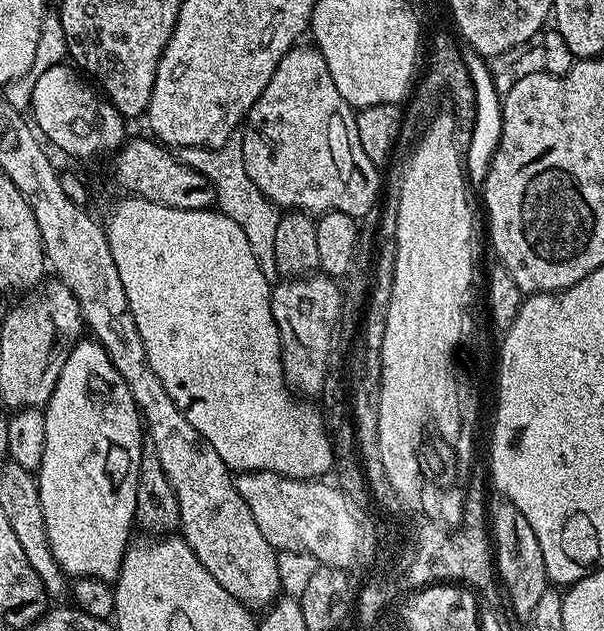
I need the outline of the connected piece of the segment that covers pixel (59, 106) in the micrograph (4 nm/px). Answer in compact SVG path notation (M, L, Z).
M54 63L50 69L46 69L36 76L30 104L30 112L32 111L30 119L34 124L35 130L49 144L52 142L58 150L65 151L66 154L73 155L76 159L96 159L99 155L106 154L107 151L109 153L115 152L126 139L126 134L124 134L126 120L124 116L118 113L118 109L114 109L114 105L109 103L107 98L101 97L95 90L92 92L83 83L85 80L81 78L75 68L68 67L60 65L60 63Z

